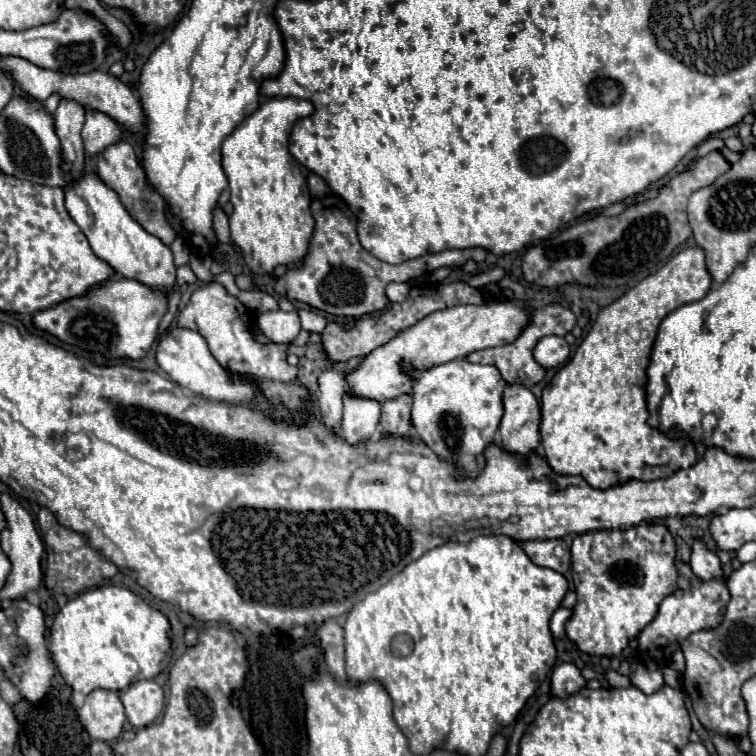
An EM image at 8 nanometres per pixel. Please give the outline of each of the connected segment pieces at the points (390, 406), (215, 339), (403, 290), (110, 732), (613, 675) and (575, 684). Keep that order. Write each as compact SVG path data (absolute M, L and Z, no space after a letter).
M408 394L388 400L382 404L382 432L396 434L396 436L406 436L408 426L410 426L410 408L412 404L408 402Z
M208 282L192 292L190 302L178 314L176 322L178 322L178 326L200 332L204 336L204 340L208 342L208 346L212 348L212 356L226 370L230 370L234 374L254 374L254 376L264 376L264 378L280 380L280 382L296 380L298 368L294 368L286 362L286 350L290 344L306 346L310 332L300 330L300 334L292 342L286 342L286 344L272 344L272 342L260 344L252 336L254 324L248 314L250 314L250 310L242 302L238 302L234 296L230 296L220 282Z
M392 282L392 284L386 286L386 298L388 298L390 302L404 302L406 296L408 296L408 290L410 290L408 284Z
M94 690L86 696L84 706L80 708L80 722L86 732L104 742L112 742L122 734L126 714L120 702L120 696L112 690Z
M609 669L605 672L605 676L608 680L610 687L626 688L632 686L632 684L630 684L629 676L621 675L617 671Z
M562 662L552 670L552 696L568 696L568 692L576 692L576 688L584 688L584 684L586 680L580 670L570 662Z

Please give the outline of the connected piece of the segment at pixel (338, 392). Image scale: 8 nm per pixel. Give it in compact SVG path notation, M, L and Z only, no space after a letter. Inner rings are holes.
M328 368L318 376L318 388L318 406L322 418L328 426L334 426L334 430L338 430L342 420L342 396L346 392L346 376L338 370Z

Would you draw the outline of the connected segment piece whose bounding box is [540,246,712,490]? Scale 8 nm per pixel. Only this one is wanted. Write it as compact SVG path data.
M698 246L682 248L674 254L658 272L646 276L640 284L628 290L622 298L600 310L592 330L578 346L572 360L568 360L556 376L546 384L542 392L542 424L540 434L544 442L544 454L554 472L582 476L594 488L610 488L624 484L630 478L636 480L660 480L672 476L680 468L690 468L696 458L696 446L692 452L690 438L672 440L666 434L652 430L648 424L646 406L646 368L650 364L652 344L656 340L658 326L666 314L680 308L682 304L696 302L706 296L712 286L712 276L706 270L704 250Z

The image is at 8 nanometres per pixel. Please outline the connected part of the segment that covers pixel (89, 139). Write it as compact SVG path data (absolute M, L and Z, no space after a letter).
M98 110L86 112L82 140L84 140L84 148L88 154L94 154L94 156L100 154L108 144L114 144L122 136L124 134L122 134L120 126L104 112L98 112Z

